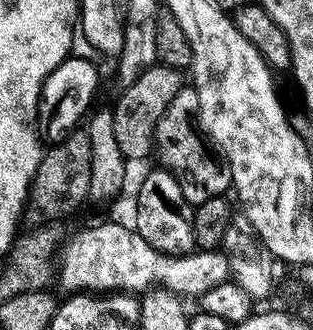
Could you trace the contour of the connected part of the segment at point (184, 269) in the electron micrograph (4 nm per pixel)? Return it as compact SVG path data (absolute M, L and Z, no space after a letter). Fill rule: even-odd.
M101 224L79 233L66 245L61 256L61 280L67 290L91 290L95 276L91 268L108 268L113 275L124 272L122 287L128 293L139 294L144 290L162 290L174 293L180 298L200 298L229 280L231 261L219 250L196 250L183 256L170 256L157 251L134 227L123 224ZM71 244L71 245L70 245ZM143 288L143 289L142 289ZM140 291L140 292L139 292Z

